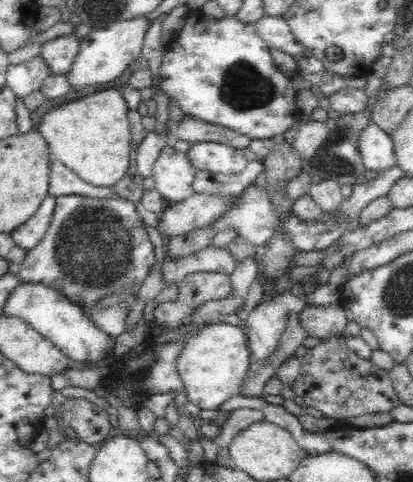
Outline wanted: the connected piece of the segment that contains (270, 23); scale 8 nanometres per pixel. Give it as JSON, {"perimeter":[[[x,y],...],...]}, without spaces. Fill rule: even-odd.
{"perimeter":[[[262,16],[254,23],[256,33],[271,48],[279,49],[288,55],[302,53],[305,47],[295,38],[288,22],[282,16]]]}

